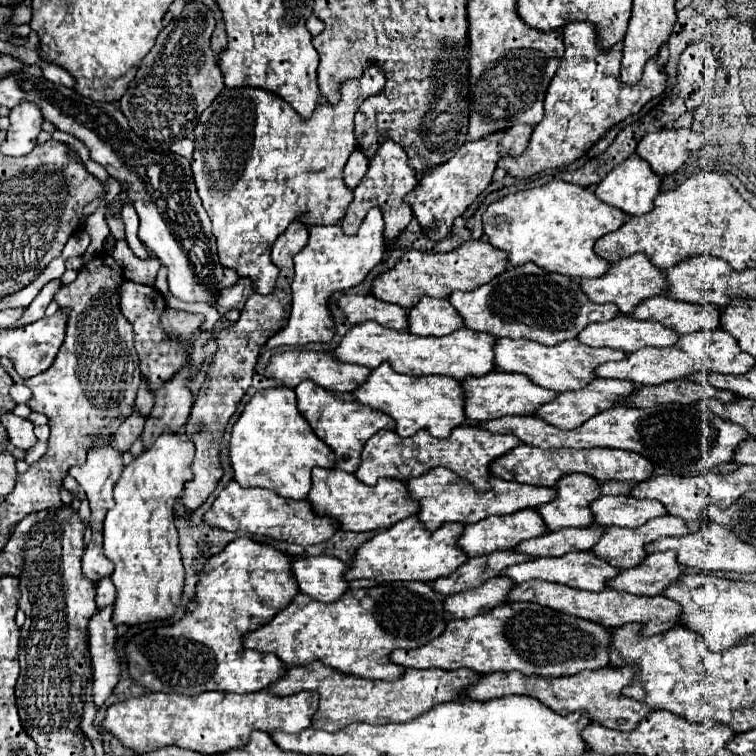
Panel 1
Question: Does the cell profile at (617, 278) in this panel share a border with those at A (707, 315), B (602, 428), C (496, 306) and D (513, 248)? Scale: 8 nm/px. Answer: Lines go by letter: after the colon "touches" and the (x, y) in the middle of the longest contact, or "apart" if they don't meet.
A: touches (644, 299)
B: apart
C: touches (594, 301)
D: touches (596, 277)

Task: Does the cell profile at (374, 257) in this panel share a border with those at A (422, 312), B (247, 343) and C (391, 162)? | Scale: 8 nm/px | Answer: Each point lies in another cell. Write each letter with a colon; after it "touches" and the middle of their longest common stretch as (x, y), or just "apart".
A: apart
B: touches (290, 287)
C: touches (362, 221)

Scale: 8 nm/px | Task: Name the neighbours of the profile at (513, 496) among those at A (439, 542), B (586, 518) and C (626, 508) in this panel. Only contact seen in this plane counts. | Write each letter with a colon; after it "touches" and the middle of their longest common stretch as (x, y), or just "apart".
A: touches (438, 527)
B: touches (550, 499)
C: apart

